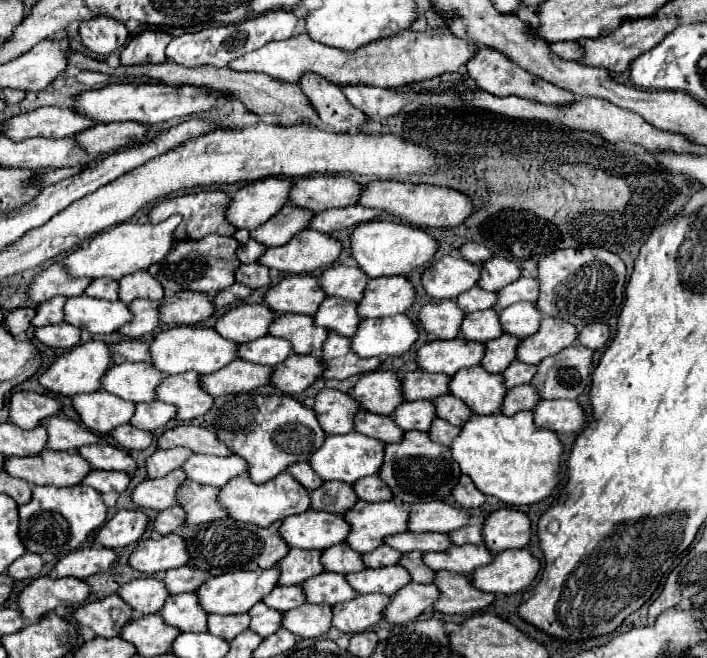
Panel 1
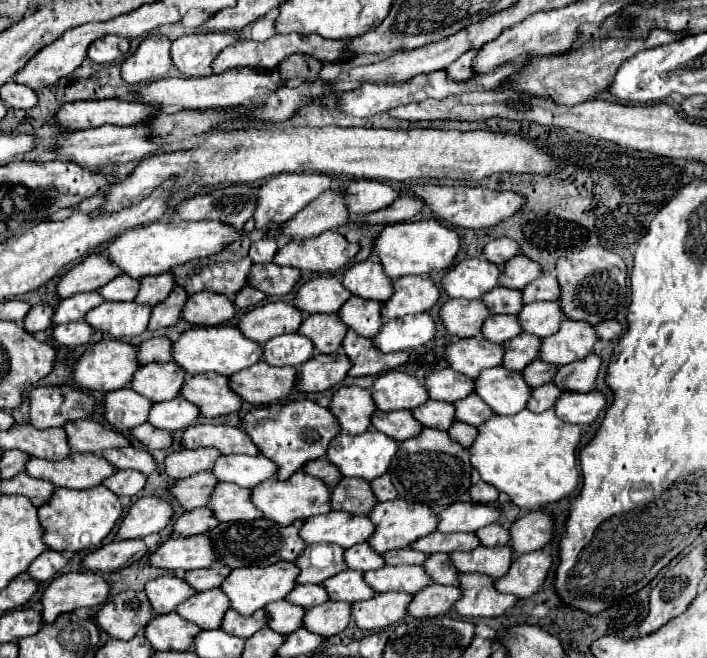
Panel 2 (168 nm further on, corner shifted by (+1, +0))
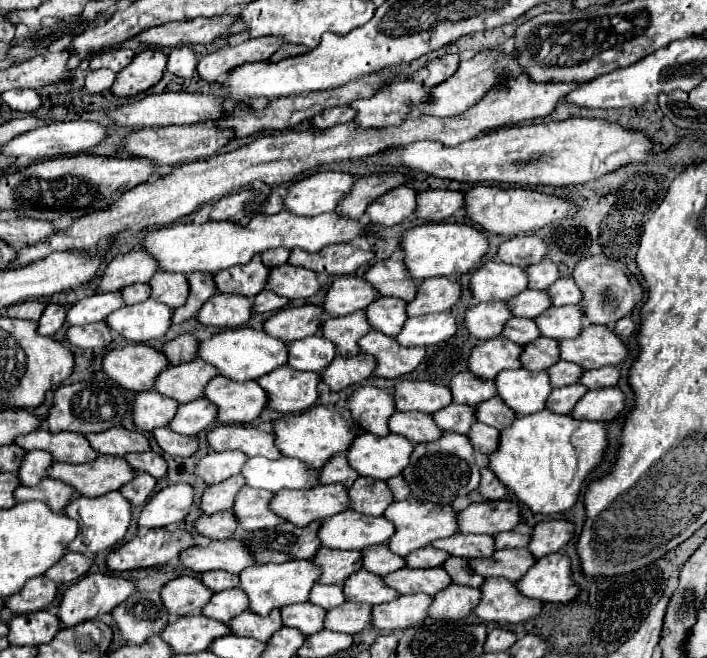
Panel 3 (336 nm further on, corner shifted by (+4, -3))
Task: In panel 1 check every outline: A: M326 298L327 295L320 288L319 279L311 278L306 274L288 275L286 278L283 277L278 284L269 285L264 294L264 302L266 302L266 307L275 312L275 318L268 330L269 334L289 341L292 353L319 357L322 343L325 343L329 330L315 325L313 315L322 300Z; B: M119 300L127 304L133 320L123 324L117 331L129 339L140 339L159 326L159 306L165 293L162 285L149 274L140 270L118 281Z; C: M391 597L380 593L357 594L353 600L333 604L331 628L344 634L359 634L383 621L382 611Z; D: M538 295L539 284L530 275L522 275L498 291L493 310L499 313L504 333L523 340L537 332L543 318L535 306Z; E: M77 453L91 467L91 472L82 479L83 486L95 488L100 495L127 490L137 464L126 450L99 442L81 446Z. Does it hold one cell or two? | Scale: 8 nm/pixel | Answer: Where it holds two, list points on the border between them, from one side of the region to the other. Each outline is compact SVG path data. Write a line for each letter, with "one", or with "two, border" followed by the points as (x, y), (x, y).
A: two, border (275, 315), (285, 312), (312, 315)
B: two, border (160, 301), (135, 298), (127, 304)
C: one
D: two, border (534, 303), (531, 301), (512, 303), (498, 312)
E: two, border (91, 469), (120, 470), (131, 474)

